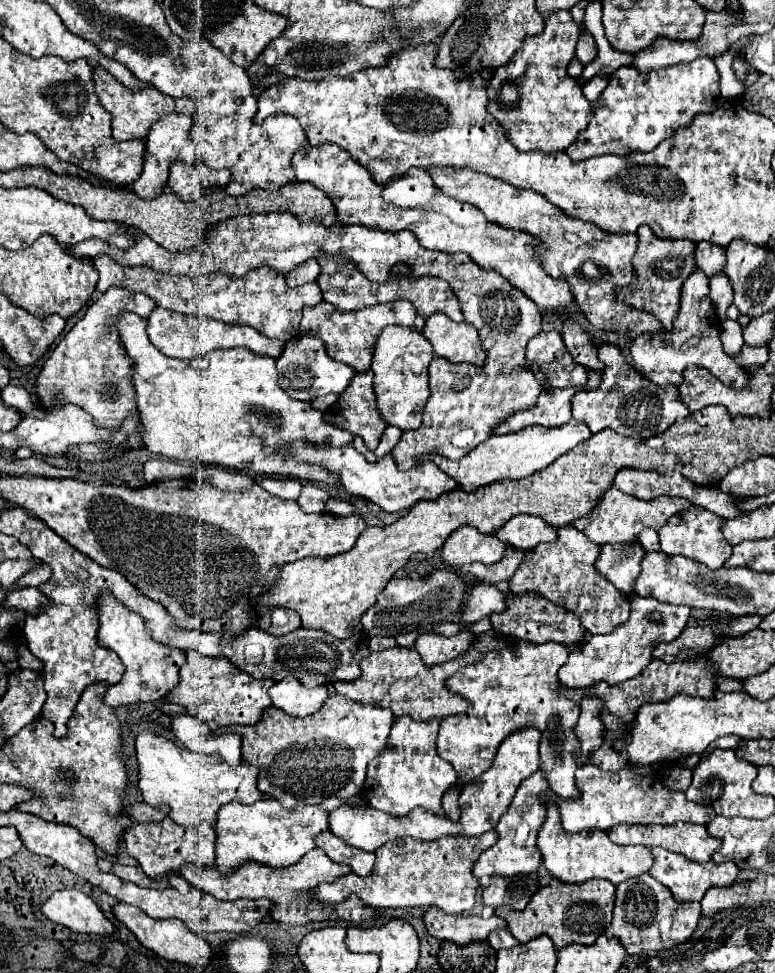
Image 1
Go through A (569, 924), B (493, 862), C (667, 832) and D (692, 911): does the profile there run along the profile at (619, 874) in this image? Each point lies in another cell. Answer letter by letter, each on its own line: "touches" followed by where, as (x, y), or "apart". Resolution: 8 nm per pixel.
A: touches (584, 881)
B: touches (536, 839)
C: touches (623, 844)
D: touches (632, 878)

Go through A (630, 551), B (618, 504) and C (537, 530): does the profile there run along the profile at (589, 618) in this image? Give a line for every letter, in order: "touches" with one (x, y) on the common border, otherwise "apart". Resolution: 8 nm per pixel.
A: touches (604, 577)
B: touches (585, 535)
C: touches (545, 541)

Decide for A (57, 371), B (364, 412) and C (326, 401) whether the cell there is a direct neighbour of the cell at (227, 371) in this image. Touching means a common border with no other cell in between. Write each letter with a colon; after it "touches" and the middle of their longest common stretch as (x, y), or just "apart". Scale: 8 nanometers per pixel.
A: touches (124, 349)
B: touches (336, 425)
C: touches (315, 408)

